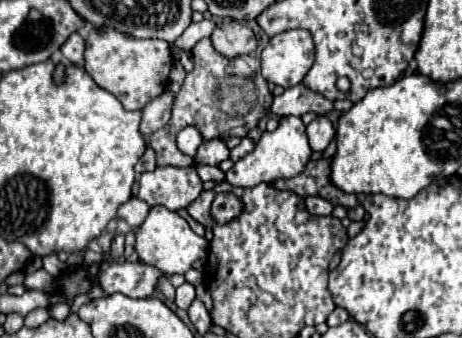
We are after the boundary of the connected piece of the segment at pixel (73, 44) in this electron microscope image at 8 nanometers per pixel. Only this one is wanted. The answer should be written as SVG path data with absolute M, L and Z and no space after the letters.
M72 34L64 44L62 44L62 54L64 58L74 64L74 66L84 66L84 38L80 34Z

